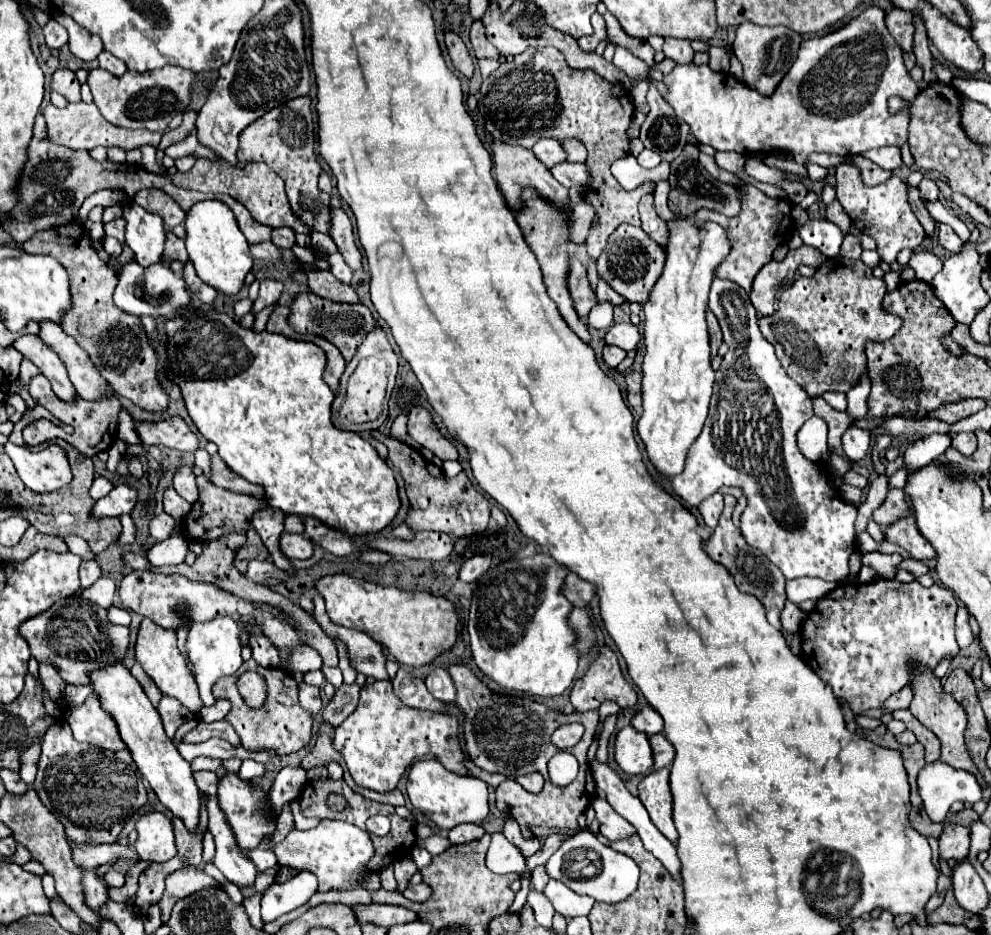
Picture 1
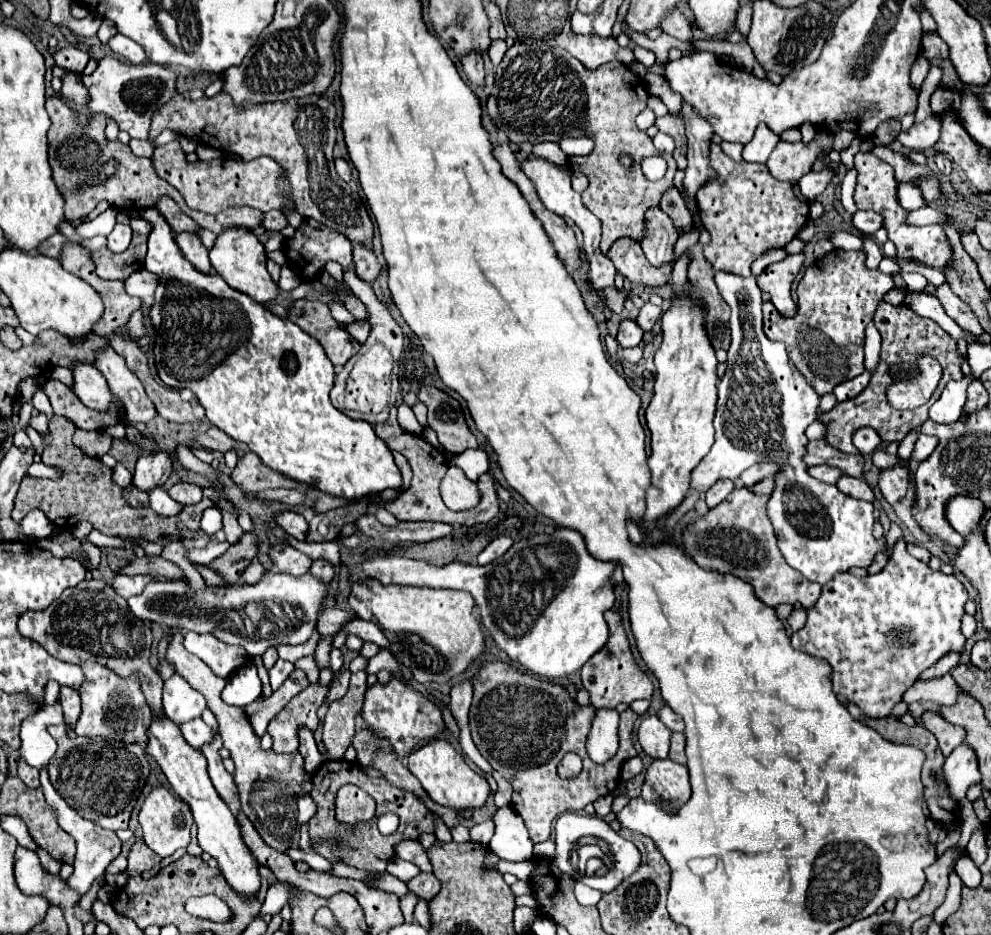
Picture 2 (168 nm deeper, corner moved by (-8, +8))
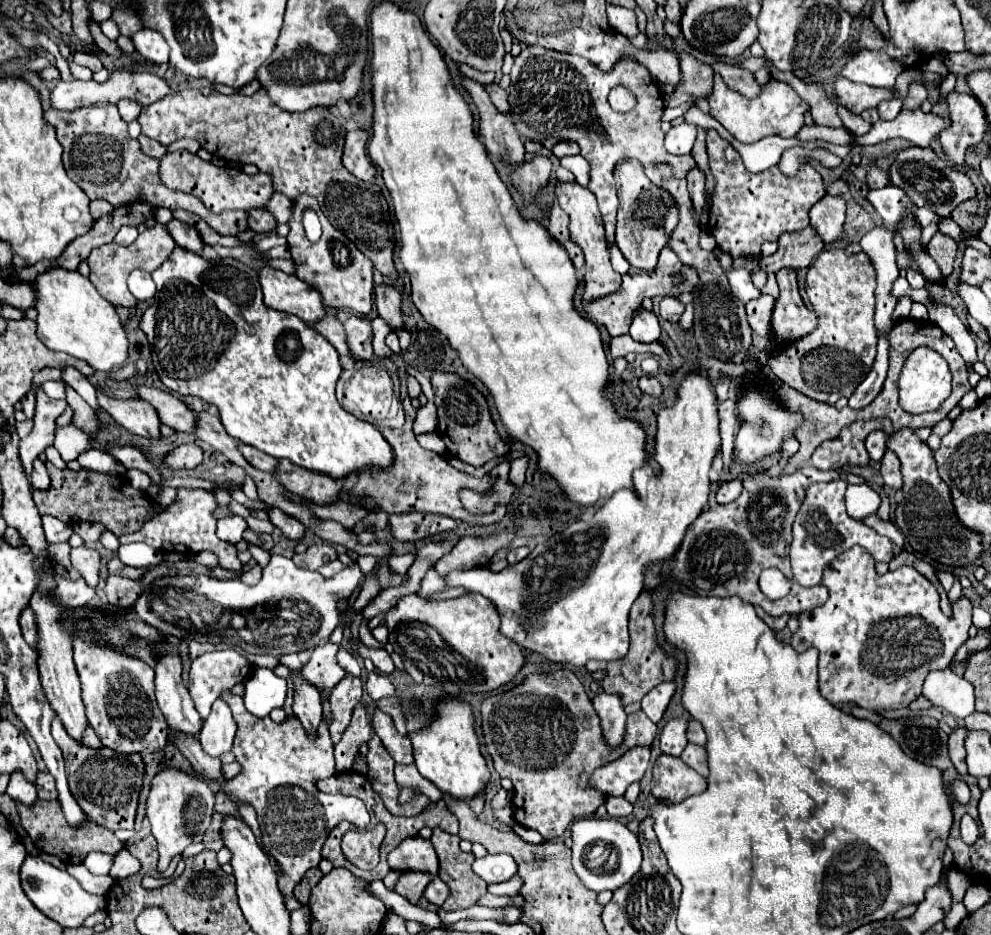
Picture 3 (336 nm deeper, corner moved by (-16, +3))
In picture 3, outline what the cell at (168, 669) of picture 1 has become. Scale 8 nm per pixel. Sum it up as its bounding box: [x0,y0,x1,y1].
[220,690,370,894]

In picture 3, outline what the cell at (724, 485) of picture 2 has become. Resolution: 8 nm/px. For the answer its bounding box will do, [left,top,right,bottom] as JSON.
[716,478,742,504]

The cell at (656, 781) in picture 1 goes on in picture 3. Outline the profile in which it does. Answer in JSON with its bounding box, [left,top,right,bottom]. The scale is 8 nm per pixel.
[652,756,706,804]

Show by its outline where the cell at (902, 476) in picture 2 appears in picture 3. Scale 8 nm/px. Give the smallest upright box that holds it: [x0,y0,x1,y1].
[880,452,902,490]

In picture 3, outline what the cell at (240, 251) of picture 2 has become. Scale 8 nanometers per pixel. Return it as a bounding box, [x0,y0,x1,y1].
[258,266,324,324]

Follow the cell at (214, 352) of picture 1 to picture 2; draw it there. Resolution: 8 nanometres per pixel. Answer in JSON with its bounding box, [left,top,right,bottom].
[142,207,402,499]

